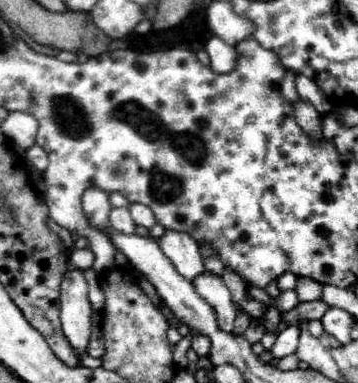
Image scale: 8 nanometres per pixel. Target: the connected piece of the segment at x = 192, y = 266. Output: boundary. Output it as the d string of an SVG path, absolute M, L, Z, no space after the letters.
M166 230L158 238L158 244L184 278L194 280L198 274L206 270L200 250L198 250L198 242L188 232Z

